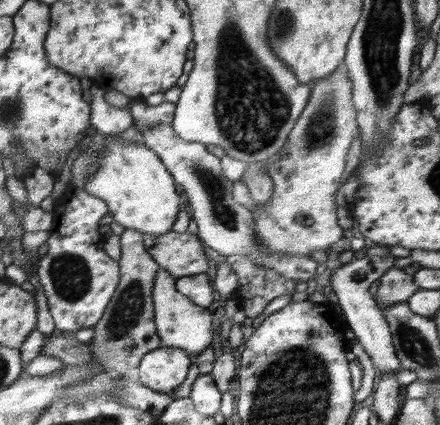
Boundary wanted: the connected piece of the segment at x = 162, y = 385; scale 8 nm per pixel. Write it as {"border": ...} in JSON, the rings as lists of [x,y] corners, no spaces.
{"border":[[[159,348],[150,352],[138,369],[141,384],[160,393],[172,393],[186,379],[190,357],[182,348]]]}

